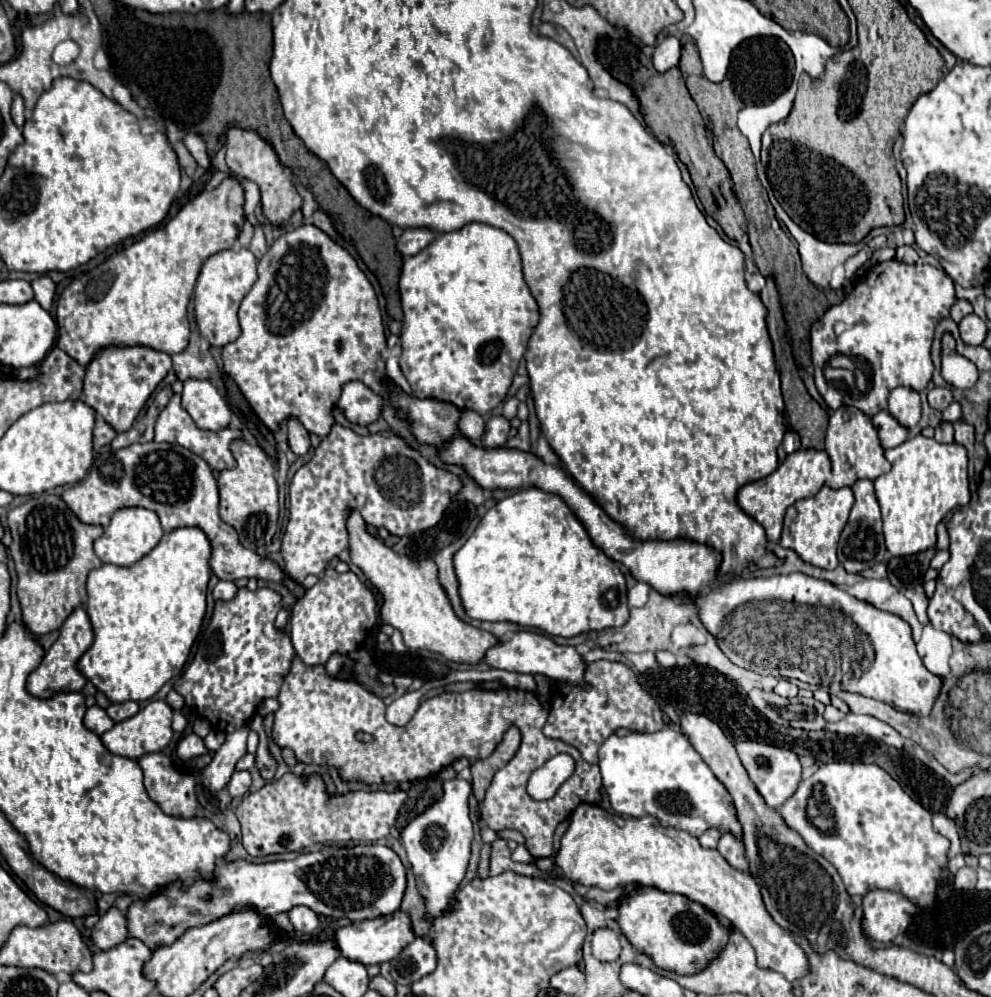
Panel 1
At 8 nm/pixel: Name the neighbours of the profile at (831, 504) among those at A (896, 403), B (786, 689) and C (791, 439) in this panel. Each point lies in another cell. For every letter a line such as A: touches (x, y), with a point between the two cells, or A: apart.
A: apart
B: apart
C: apart

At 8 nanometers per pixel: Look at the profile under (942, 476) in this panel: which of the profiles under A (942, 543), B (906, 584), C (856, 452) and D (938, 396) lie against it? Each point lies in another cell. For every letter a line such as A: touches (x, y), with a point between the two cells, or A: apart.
A: touches (936, 533)
B: touches (908, 554)
C: touches (889, 464)
D: apart

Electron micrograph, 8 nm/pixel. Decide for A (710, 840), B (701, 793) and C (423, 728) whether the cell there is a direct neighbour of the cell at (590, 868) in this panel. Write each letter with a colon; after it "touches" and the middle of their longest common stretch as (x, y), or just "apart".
A: touches (704, 846)
B: touches (658, 823)
C: touches (582, 804)

